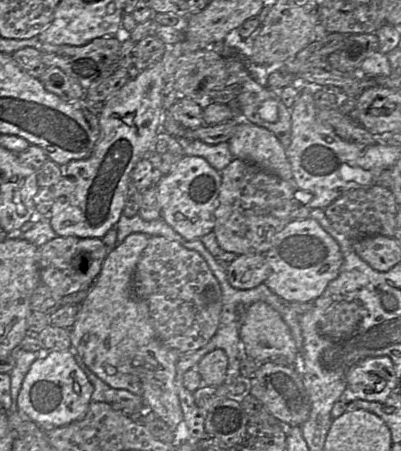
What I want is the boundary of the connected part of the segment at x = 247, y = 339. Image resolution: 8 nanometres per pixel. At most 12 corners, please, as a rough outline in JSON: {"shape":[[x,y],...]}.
{"shape":[[248,306],[239,336],[246,357],[263,363],[297,347],[281,315]]}

